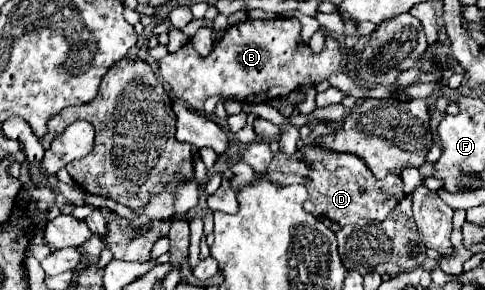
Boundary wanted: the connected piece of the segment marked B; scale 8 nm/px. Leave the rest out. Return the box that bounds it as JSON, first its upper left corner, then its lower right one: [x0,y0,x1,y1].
[159,18,343,112]

